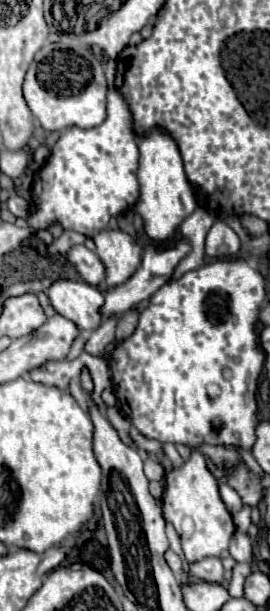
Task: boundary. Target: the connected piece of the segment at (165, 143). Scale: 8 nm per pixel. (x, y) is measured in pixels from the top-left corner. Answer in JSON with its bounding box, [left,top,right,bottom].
[135,128,197,242]

